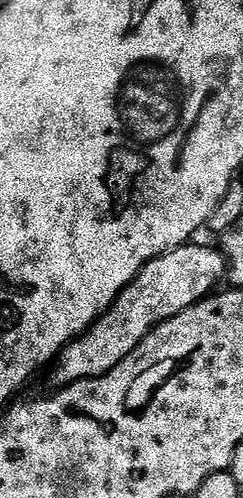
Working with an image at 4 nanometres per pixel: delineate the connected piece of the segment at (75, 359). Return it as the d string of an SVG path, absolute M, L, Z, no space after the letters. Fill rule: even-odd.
M195 245L173 248L139 270L139 275L119 293L108 310L55 359L50 373L56 387L105 376L105 372L117 368L117 364L121 364L153 328L208 297L218 287L215 285L224 281L227 259L223 257L222 249Z

